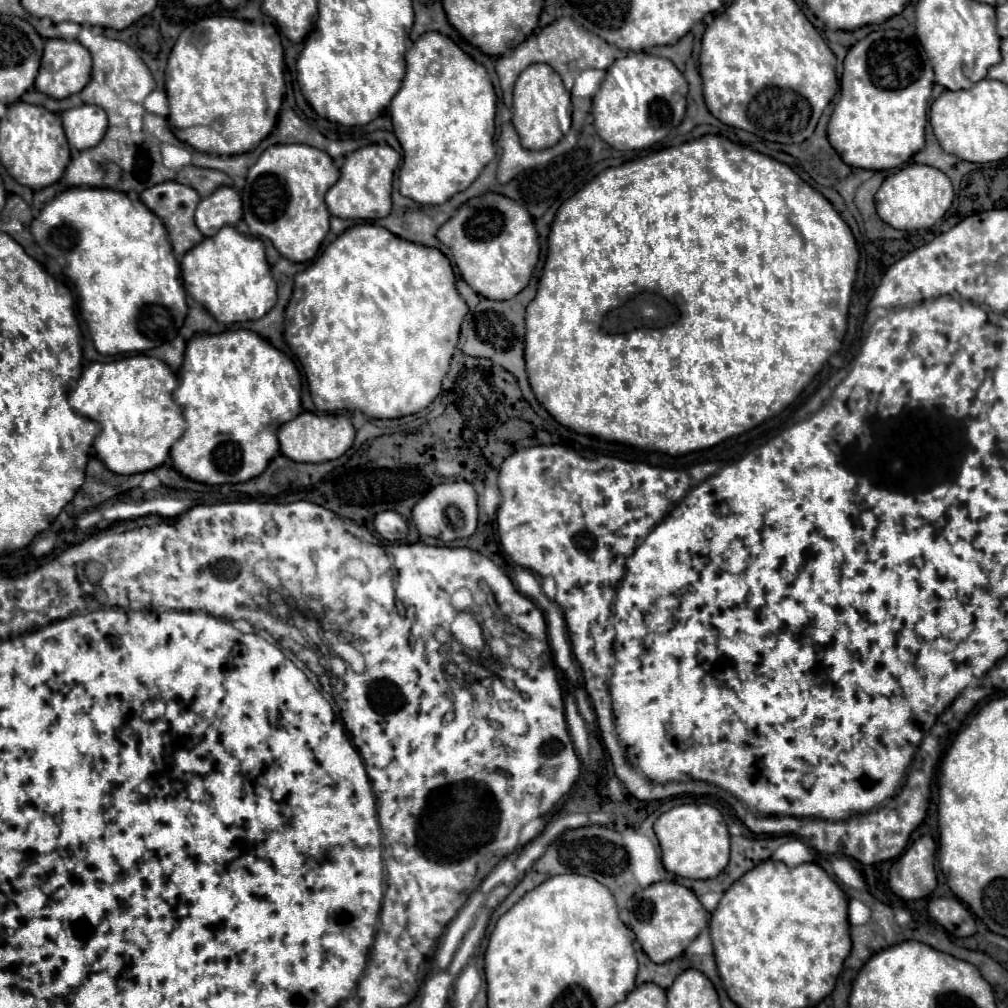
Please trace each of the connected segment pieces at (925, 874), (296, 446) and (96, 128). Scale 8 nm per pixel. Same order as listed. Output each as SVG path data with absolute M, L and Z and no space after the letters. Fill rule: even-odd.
M931 835L919 837L893 863L889 871L889 887L901 899L923 899L935 891L935 841Z
M301 413L297 419L285 423L279 431L279 443L281 453L293 461L301 463L323 463L341 457L355 439L355 429L351 425L349 415L343 413L327 413L327 415L315 415L315 413Z
M81 105L61 113L65 135L77 151L95 147L107 131L107 115L97 105Z

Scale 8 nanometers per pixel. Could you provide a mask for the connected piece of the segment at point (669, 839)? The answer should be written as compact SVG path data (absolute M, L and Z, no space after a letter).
M677 805L663 813L653 829L661 845L663 867L669 873L689 879L711 879L717 877L729 861L729 831L723 815L713 805Z

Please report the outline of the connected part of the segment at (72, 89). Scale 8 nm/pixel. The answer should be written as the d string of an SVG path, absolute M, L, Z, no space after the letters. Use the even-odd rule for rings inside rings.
M47 39L41 69L35 79L35 87L53 97L65 99L75 95L89 83L91 55L77 41Z

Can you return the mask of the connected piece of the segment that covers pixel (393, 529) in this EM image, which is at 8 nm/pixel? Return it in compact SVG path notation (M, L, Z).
M395 511L377 513L373 519L373 527L385 541L399 541L407 535L407 521Z

